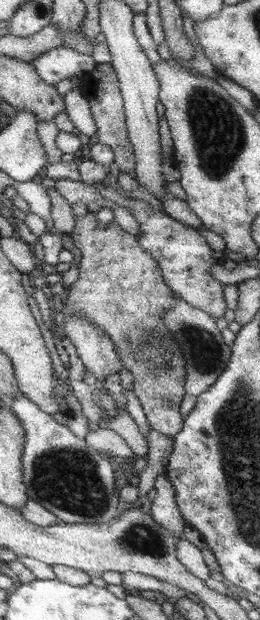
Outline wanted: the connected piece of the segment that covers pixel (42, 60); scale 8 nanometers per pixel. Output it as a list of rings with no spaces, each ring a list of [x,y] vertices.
[[[66,47],[49,50],[33,63],[42,78],[51,86],[55,86],[65,78],[84,78],[85,74],[90,73],[96,65],[92,56],[75,53]]]

